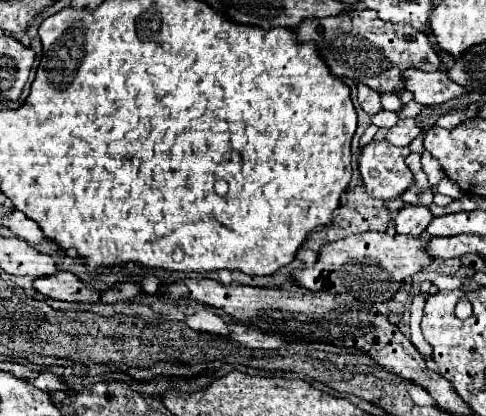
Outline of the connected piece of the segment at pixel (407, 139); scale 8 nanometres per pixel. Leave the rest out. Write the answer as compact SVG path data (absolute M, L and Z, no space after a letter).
M402 118L394 128L388 130L386 140L394 146L408 146L422 130L416 126L414 118Z

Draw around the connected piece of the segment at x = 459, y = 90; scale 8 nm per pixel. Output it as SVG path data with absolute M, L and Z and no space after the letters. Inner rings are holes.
M406 70L404 78L406 78L406 90L414 94L416 102L426 106L444 104L448 100L470 94L466 88L452 82L444 70L436 70L432 74L420 70Z

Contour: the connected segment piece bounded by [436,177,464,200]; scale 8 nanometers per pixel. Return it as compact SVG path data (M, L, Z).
M444 177L436 186L436 192L450 196L454 200L462 198L464 195L460 187L448 177Z

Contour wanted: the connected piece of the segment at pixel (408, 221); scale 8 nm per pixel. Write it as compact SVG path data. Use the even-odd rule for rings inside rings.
M406 204L396 220L394 220L394 226L396 226L396 232L398 234L404 234L404 236L420 236L426 226L430 224L434 216L430 214L430 210L426 206L420 206L420 204Z

